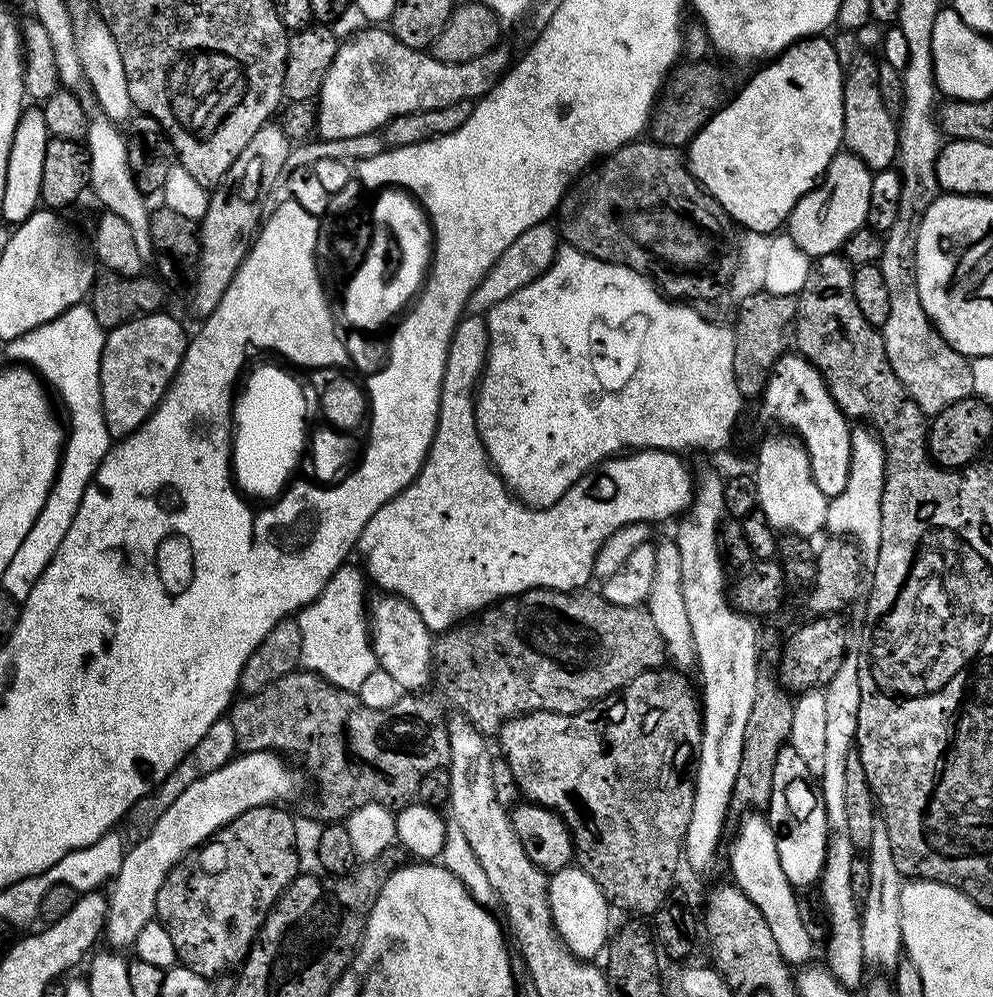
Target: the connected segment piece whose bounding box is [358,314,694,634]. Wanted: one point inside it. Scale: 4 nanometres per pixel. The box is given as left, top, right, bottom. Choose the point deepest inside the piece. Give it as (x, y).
(455, 541)

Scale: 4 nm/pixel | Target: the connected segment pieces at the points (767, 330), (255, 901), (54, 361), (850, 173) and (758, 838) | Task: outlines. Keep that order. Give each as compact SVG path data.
M752 292L740 304L734 331L734 382L738 382L741 397L759 397L764 391L772 367L789 351L796 330L796 296Z
M283 807L246 810L246 814L234 818L196 851L183 856L170 870L166 882L162 882L156 899L155 919L166 926L166 934L174 941L177 961L194 970L194 974L216 978L231 964L239 965L256 943L264 919L301 871L300 856L296 853L296 824L291 814L280 808Z
M81 302L58 314L58 318L3 345L10 359L37 368L46 384L48 379L47 387L60 395L68 411L64 451L58 460L56 480L48 489L46 506L42 506L34 517L30 530L24 534L22 546L18 546L8 558L8 565L2 573L3 591L17 602L22 602L30 590L34 590L34 582L38 582L42 570L46 570L58 546L62 546L62 538L66 538L66 530L70 530L70 522L74 522L74 514L78 514L82 494L86 494L86 486L90 486L110 447L100 393L100 363L105 335L106 330L98 318L94 318L91 307Z
M847 150L837 152L820 183L794 206L786 221L786 235L810 258L840 252L845 242L868 222L872 169Z
M748 814L741 820L744 821L732 840L731 879L737 888L741 888L748 895L750 902L754 902L758 910L762 910L762 918L766 918L770 925L770 930L774 933L774 942L778 942L782 958L792 966L807 965L811 961L808 959L812 956L814 941L806 934L801 915L798 914L797 889L792 887L786 874L782 874L782 862L778 862L778 846L774 842L772 827L760 814Z

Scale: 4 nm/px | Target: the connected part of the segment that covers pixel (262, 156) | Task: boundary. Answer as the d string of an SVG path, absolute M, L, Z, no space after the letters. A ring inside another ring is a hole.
M276 122L263 124L258 134L250 138L246 150L234 158L234 166L230 166L223 180L209 195L206 214L198 221L200 258L196 261L196 281L192 284L192 312L199 318L207 318L216 309L218 302L222 302L226 286L230 286L234 274L248 256L248 250L265 215L264 204L260 199L271 190L280 172L285 171L289 151L290 141L283 127Z

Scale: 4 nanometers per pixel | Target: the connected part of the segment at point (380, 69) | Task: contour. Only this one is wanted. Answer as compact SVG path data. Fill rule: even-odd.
M365 26L355 36L343 41L336 49L336 57L320 87L318 97L318 132L325 140L343 140L345 137L362 135L383 129L398 114L410 114L414 110L434 110L450 106L450 102L475 101L486 95L500 81L510 59L501 50L493 50L470 62L447 64L424 50L408 48L384 26ZM344 116L344 132L340 120Z

